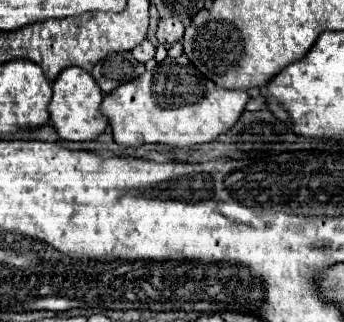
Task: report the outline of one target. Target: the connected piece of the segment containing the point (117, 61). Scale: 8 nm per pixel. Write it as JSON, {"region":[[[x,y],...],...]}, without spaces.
{"region":[[[121,52],[121,54],[109,54],[97,66],[91,70],[93,78],[97,80],[99,88],[109,94],[117,86],[137,78],[141,72],[145,72],[145,66],[139,64],[131,52]]]}

